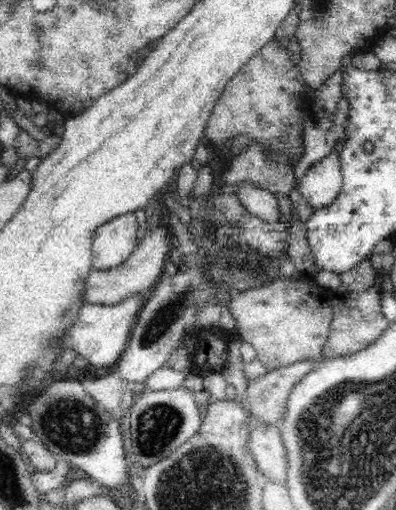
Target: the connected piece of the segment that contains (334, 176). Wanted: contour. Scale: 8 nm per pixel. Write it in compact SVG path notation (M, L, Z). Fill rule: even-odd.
M337 150L329 152L307 168L297 182L302 199L313 209L327 208L335 202L343 186Z

